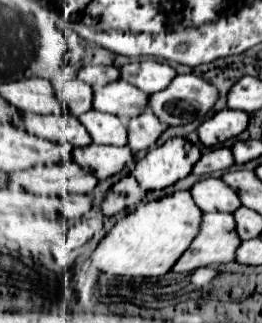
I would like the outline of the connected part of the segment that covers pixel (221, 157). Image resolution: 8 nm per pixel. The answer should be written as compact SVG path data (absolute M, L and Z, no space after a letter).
M211 147L207 153L201 155L201 159L193 165L195 175L209 175L213 171L225 171L233 167L233 157L227 147Z

